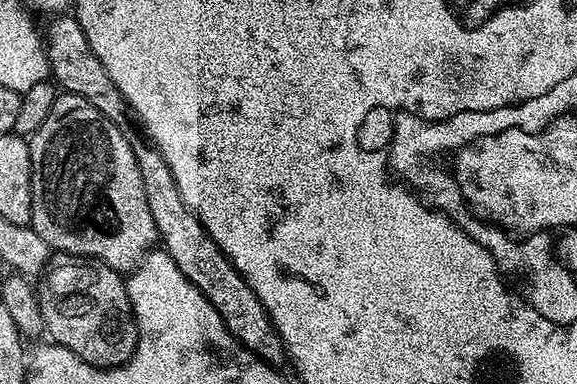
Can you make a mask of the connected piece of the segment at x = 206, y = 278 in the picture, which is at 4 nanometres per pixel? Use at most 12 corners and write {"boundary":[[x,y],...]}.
{"boundary":[[73,16],[44,30],[49,77],[121,126],[166,254],[246,349],[283,361],[256,292],[184,204]]}

